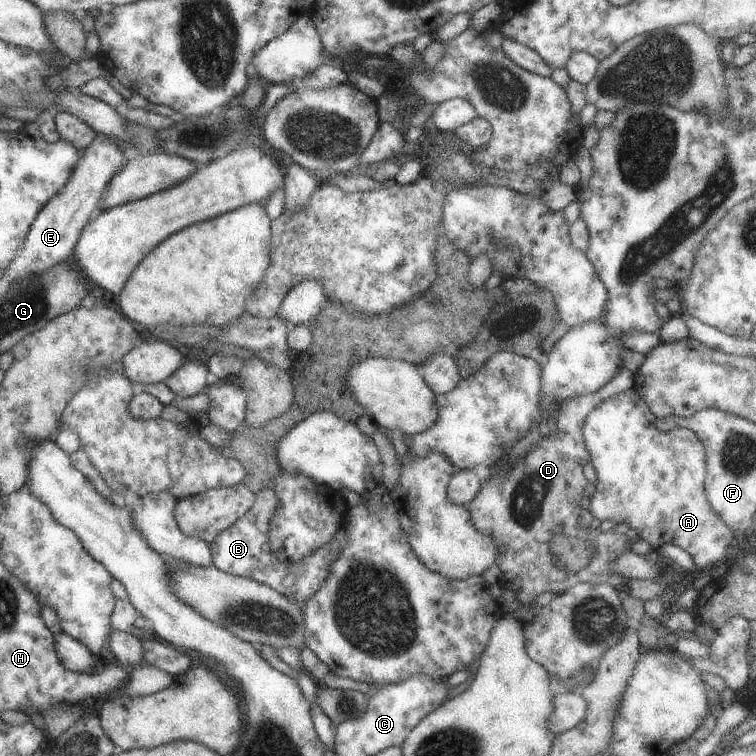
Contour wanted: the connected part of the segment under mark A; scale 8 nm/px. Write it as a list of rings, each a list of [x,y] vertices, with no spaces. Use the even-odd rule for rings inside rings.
[[[632,389],[605,398],[591,412],[587,412],[584,425],[581,426],[581,438],[583,448],[587,449],[588,469],[594,474],[594,492],[584,499],[583,506],[597,520],[609,520],[623,529],[636,530],[636,538],[648,543],[652,550],[665,542],[679,546],[691,556],[693,567],[704,573],[725,561],[727,546],[735,532],[719,520],[705,500],[705,454],[698,438],[693,432],[678,426],[659,432],[654,427],[654,418],[647,404]]]

